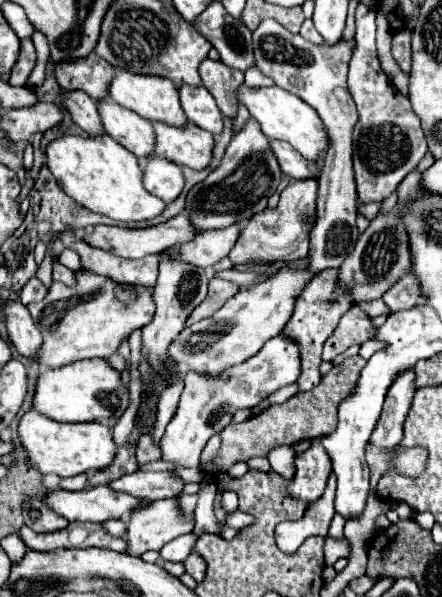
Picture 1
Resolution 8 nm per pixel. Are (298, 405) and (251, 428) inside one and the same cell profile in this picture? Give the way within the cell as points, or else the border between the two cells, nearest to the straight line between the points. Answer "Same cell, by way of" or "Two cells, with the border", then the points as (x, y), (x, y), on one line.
Same cell, by way of (279, 425)

